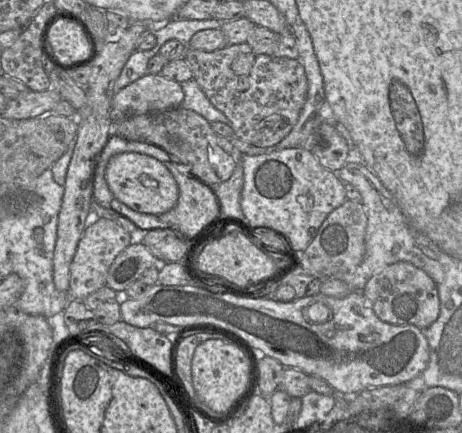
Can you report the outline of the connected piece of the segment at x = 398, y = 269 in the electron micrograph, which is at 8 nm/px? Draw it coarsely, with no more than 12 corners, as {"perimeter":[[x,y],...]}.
{"perimeter":[[409,262],[361,291],[376,316],[426,329],[439,317],[433,279]]}

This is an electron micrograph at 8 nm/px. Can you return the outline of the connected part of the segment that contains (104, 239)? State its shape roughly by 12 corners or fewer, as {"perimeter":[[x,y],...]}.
{"perimeter":[[93,218],[70,265],[70,299],[106,285],[133,243],[118,223]]}

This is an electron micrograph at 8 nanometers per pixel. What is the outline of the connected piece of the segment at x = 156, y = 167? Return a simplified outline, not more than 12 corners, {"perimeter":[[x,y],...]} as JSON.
{"perimeter":[[127,152],[105,179],[115,199],[161,215],[179,189],[163,163]]}

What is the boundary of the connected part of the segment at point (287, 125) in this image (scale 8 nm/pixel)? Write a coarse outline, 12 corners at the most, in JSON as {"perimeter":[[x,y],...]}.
{"perimeter":[[247,42],[183,59],[235,137],[273,148],[308,90],[300,60]]}

